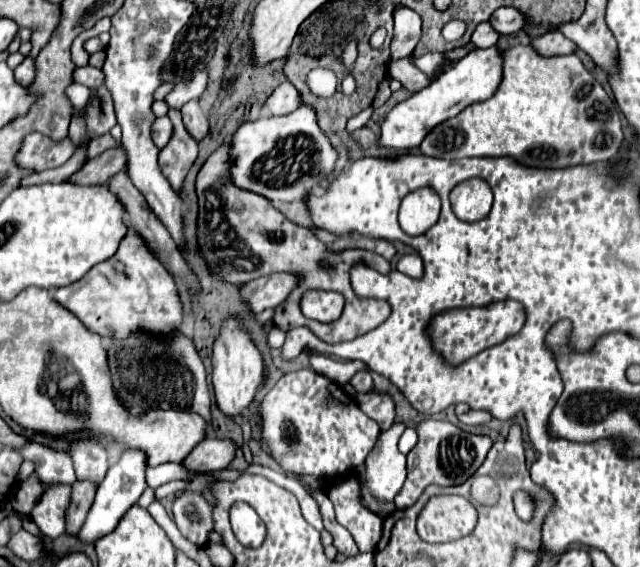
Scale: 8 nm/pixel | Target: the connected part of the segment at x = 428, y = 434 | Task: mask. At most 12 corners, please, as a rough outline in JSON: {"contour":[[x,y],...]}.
{"contour":[[425,419],[394,498],[411,507],[429,485],[469,479],[493,441]]}

